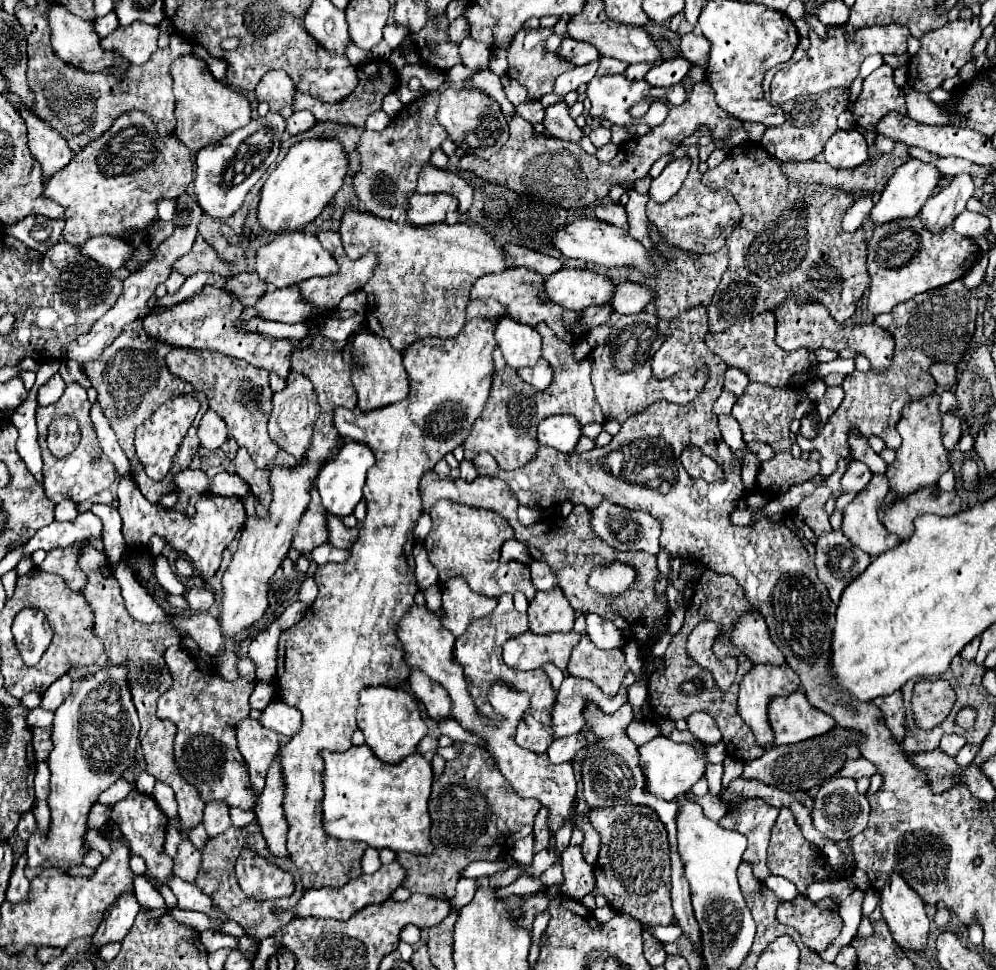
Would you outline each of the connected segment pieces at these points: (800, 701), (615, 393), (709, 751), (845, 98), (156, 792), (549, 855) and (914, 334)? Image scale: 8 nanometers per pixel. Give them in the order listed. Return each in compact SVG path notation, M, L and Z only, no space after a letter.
M803 689L789 697L773 701L773 705L769 705L769 721L775 731L777 745L799 743L825 735L837 727L833 717L825 715L807 701Z
M641 311L637 315L621 315L619 321L613 325L609 343L593 349L587 355L587 361L593 369L591 381L595 387L595 395L607 419L627 421L627 417L645 411L651 403L661 399L687 405L705 387L709 377L707 365L701 365L697 369L685 369L667 379L657 379L651 373L651 359L661 343L663 335L659 331L659 317L655 313Z
M657 737L639 747L641 753L641 767L645 769L645 777L649 781L649 793L657 793L657 797L673 801L679 795L691 791L691 787L703 777L705 765L709 763L723 763L727 757L727 747L723 741L715 745L703 745L703 751L697 751L689 743L675 743L667 737Z
M829 89L819 95L801 95L797 99L785 101L779 105L785 113L785 123L779 127L767 127L761 145L777 159L809 161L823 153L825 141L837 133L837 117L849 109L849 103L849 89Z
M157 781L151 795L155 797L155 801L157 801L157 805L161 807L161 811L169 817L169 821L175 823L175 825L181 829L181 817L179 817L177 801L173 789L169 787L169 785Z
M549 847L549 849L543 849L543 851L539 851L539 853L535 853L535 857L533 857L533 865L531 865L531 869L533 869L533 875L535 877L539 877L547 867L551 867L553 863L557 863L557 853L555 853L555 849L553 847Z
M953 281L939 289L919 293L913 299L895 305L893 311L877 315L875 323L891 333L895 341L895 353L891 365L883 371L853 371L843 381L845 399L841 407L829 417L829 421L817 429L815 439L796 436L796 441L802 451L821 451L821 473L829 477L837 461L841 457L851 459L848 446L849 429L859 429L865 437L877 435L885 441L889 449L897 449L901 445L901 437L895 429L901 419L901 409L905 403L935 393L937 383L929 377L927 369L933 361L945 361L957 365L965 351L969 349L973 331L975 331L975 315L977 315L977 297L963 287L961 281Z

